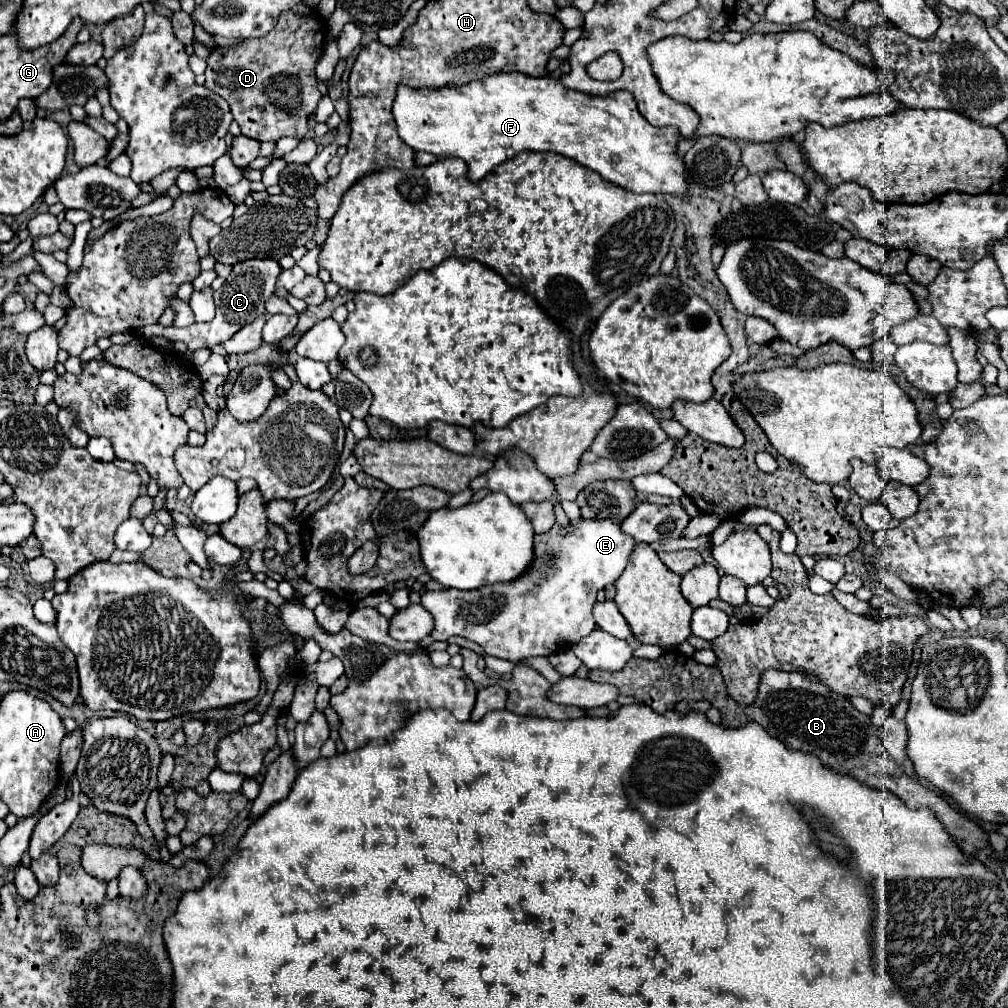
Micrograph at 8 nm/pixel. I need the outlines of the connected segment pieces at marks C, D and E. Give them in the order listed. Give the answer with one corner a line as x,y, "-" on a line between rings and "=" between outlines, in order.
247,259
233,265
233,271
229,273
227,281
219,291
215,291
215,307
217,315
209,323
193,323
183,329
175,327
161,327
161,325
148,325
139,330
139,334
149,340
154,336
163,336
173,341
183,341
187,345
187,351
183,353
183,361
191,363
193,353
201,347
213,347
219,345
219,341
227,341
235,331
245,327
247,323
255,321
257,317
265,315
265,301
275,293
275,283
281,273
281,265
275,259
=
303,5
293,7
291,11
285,11
275,29
267,33
261,39
245,39
237,47
215,47
207,59
205,69
205,87
213,93
221,95
229,105
231,113
241,127
241,133
257,139
257,141
277,141
283,135
291,135
297,139
303,139
307,133
307,119
311,113
315,113
315,107
321,99
321,93
317,89
317,77
315,77
315,65
323,51
325,43
325,21
321,15
=
581,517
575,525
559,525
555,523
547,533
535,535
533,543
533,561
531,565
509,583
493,583
483,585
473,591
459,589
441,589
441,591
425,591
421,595
423,607
435,617
433,639
447,641
453,635
467,637
477,643
483,653
507,659
517,663
519,659
551,655
555,651
571,649
579,639
587,637
597,625
593,619
593,605
597,591
609,583
615,583
627,565
629,551
635,547
635,541
621,531
621,521
615,519
585,519

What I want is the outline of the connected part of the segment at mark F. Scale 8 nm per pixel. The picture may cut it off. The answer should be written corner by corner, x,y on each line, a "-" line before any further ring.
497,73
467,85
441,87
441,91
415,91
399,87
393,103
393,117
399,137
415,151
427,151
437,157
459,157
469,167
469,179
481,181
495,165
513,159
521,151
561,153
583,167
597,171
605,181
633,193
663,193
679,199
689,197
689,179
683,159
677,155
681,135
677,127
651,127
635,107
629,91
611,95
589,95
565,89
553,77
529,77
523,73

